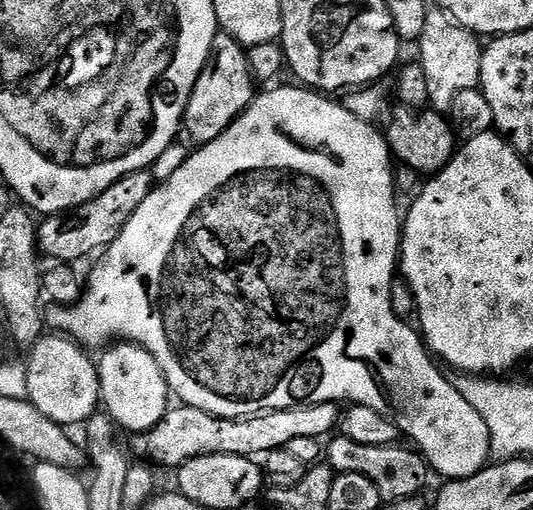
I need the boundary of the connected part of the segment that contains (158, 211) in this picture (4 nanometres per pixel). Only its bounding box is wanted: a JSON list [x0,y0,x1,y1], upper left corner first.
[61,87,490,481]

